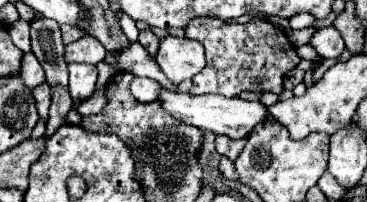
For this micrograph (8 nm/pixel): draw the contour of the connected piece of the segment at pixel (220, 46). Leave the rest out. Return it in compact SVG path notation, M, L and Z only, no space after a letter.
M195 18L191 20L191 24L185 28L185 36L199 40L205 46L205 54L207 54L207 66L193 76L193 86L189 90L189 94L221 94L227 98L239 96L243 90L251 90L251 92L273 92L273 94L281 94L283 92L283 78L289 70L297 68L297 64L301 62L301 58L297 56L297 52L293 52L293 46L289 44L287 36L273 26L271 22L265 20L251 20L247 24L229 24L217 18Z

